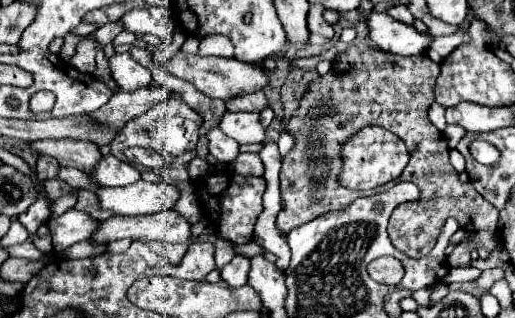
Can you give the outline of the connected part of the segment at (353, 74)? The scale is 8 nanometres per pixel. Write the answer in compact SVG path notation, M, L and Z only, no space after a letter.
M368 43L348 45L340 51L332 63L332 71L310 85L310 91L300 101L300 109L284 127L294 135L296 145L286 157L282 157L282 209L276 217L278 231L288 235L294 227L308 223L318 215L342 209L360 197L360 191L350 191L338 185L340 155L334 155L334 151L340 151L340 143L344 143L350 133L362 129L362 125L378 123L406 141L410 161L404 169L404 181L412 181L420 189L418 204L401 204L400 209L395 209L390 216L387 232L394 247L414 259L426 257L446 219L454 217L468 233L468 243L462 243L452 251L450 267L470 267L470 251L480 245L494 249L496 243L492 241L492 233L496 231L498 209L478 195L470 183L458 179L458 173L448 159L446 137L428 119L438 75L440 65L430 61L426 55L386 55Z

